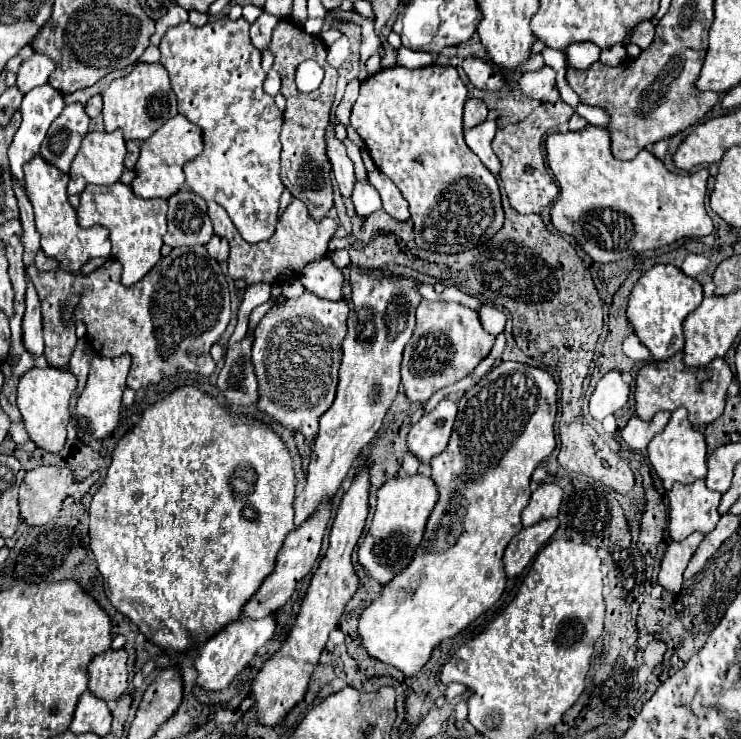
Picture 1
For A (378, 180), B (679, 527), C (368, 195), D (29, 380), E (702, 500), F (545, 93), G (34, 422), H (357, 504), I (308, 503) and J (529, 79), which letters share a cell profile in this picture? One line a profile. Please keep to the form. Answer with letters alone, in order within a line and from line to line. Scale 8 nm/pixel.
A
B E
C
D G
F J
H
I

